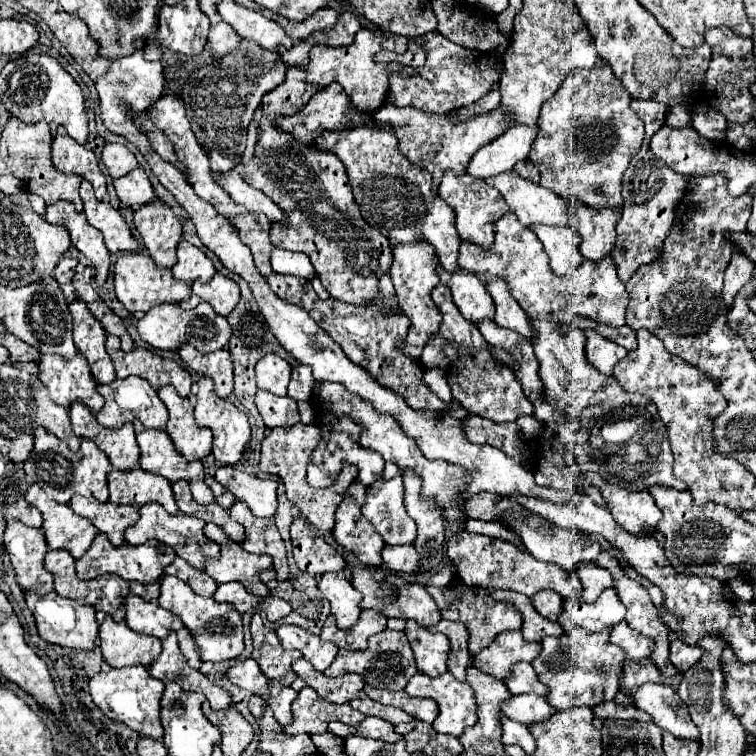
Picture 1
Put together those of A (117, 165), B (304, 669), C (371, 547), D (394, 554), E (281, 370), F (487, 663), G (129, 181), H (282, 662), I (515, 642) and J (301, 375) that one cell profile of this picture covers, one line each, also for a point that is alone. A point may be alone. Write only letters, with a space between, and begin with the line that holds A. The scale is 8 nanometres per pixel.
A
B
C
D
E
F I
G
H
J

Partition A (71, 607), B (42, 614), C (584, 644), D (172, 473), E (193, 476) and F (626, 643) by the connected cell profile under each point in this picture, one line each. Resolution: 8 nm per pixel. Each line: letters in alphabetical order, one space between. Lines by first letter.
A B
C
D E
F

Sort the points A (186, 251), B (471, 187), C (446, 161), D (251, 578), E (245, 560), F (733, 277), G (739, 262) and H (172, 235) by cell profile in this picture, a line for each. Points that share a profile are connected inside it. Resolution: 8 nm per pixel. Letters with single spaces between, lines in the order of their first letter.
A
B
C
D E
F G
H

